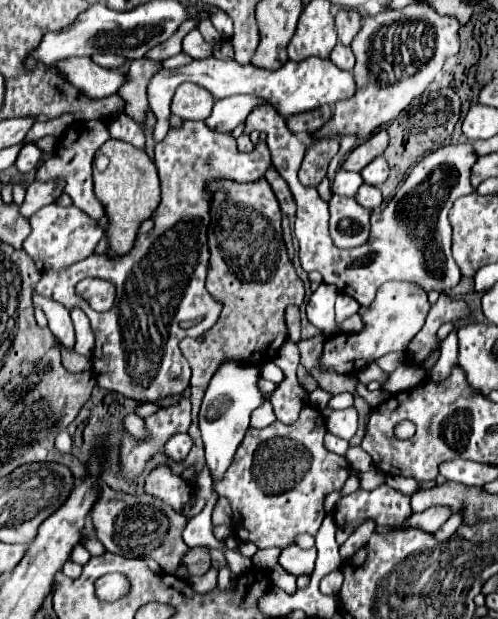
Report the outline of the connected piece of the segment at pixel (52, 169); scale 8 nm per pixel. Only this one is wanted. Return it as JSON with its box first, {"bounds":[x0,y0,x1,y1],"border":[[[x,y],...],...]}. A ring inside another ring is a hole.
{"bounds":[37,125,109,219],"border":[[[73,125],[59,141],[55,157],[45,161],[37,171],[37,179],[41,179],[41,181],[49,181],[49,179],[57,179],[57,177],[65,179],[65,193],[73,199],[73,205],[79,207],[81,211],[85,211],[87,215],[91,215],[93,219],[101,219],[105,215],[105,207],[101,205],[101,201],[97,201],[95,187],[93,187],[93,157],[95,157],[95,151],[107,139],[109,139],[107,129],[85,131],[85,129],[81,129],[81,125]]]}

